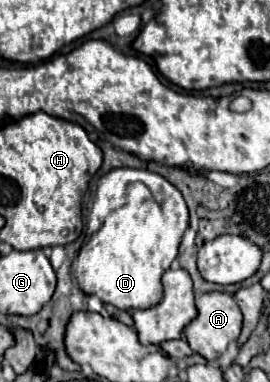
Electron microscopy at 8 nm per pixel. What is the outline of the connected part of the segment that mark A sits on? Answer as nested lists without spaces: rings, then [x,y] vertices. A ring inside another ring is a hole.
[[[212,291],[196,297],[196,309],[198,309],[198,315],[184,329],[186,341],[192,347],[192,351],[200,353],[206,361],[216,361],[226,351],[228,343],[238,339],[240,327],[242,327],[242,313],[234,297],[220,291]]]

